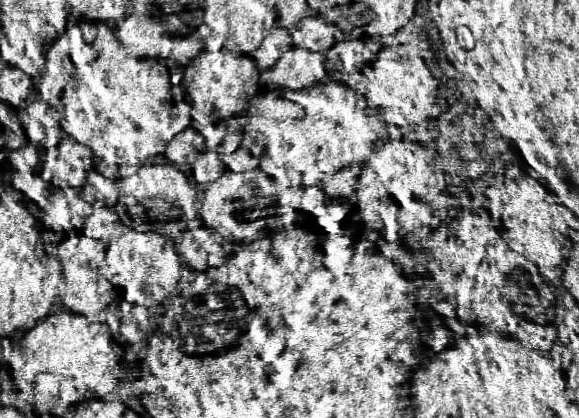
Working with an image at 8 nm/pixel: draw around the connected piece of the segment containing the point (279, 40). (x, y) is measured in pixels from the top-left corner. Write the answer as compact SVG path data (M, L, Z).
M275 26L269 36L259 44L257 50L251 52L251 58L259 68L271 68L287 50L291 50L291 36L285 28Z

